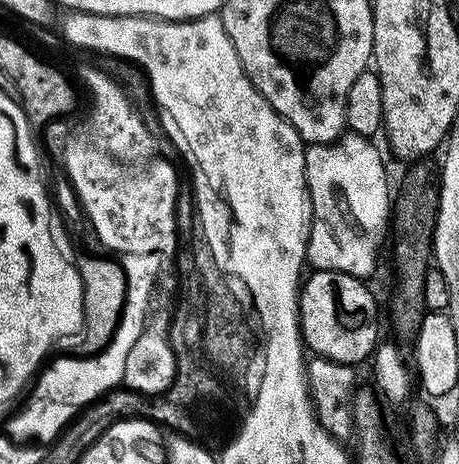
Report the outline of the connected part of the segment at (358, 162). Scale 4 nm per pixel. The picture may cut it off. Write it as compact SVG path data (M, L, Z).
M347 132L333 144L312 144L304 149L306 182L314 212L309 240L331 240L327 244L312 244L308 240L308 263L314 269L352 273L357 261L363 262L363 268L367 272L373 268L377 248L391 218L391 193L389 194L387 172L383 158L373 144L375 143L368 137Z

